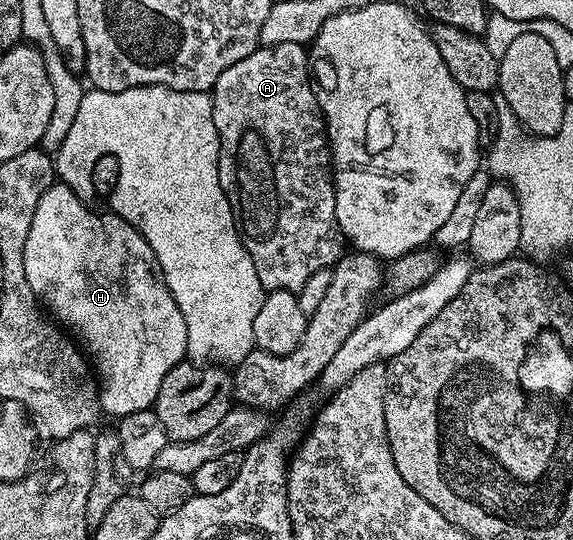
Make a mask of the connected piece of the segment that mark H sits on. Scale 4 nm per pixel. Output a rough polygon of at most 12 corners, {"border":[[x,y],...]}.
{"border":[[62,181],[24,277],[100,380],[148,411],[188,329],[148,241]]}

